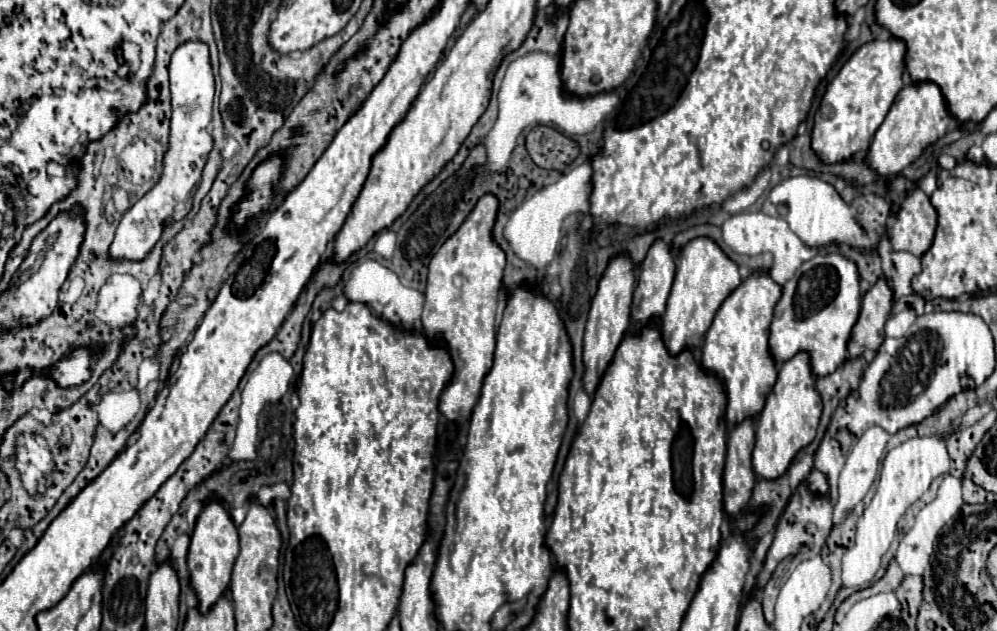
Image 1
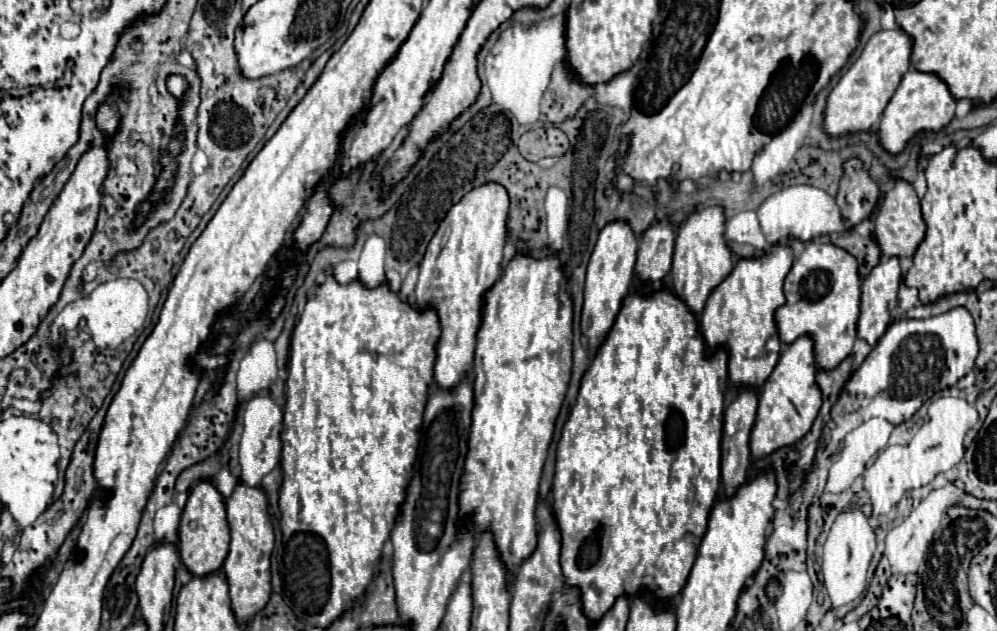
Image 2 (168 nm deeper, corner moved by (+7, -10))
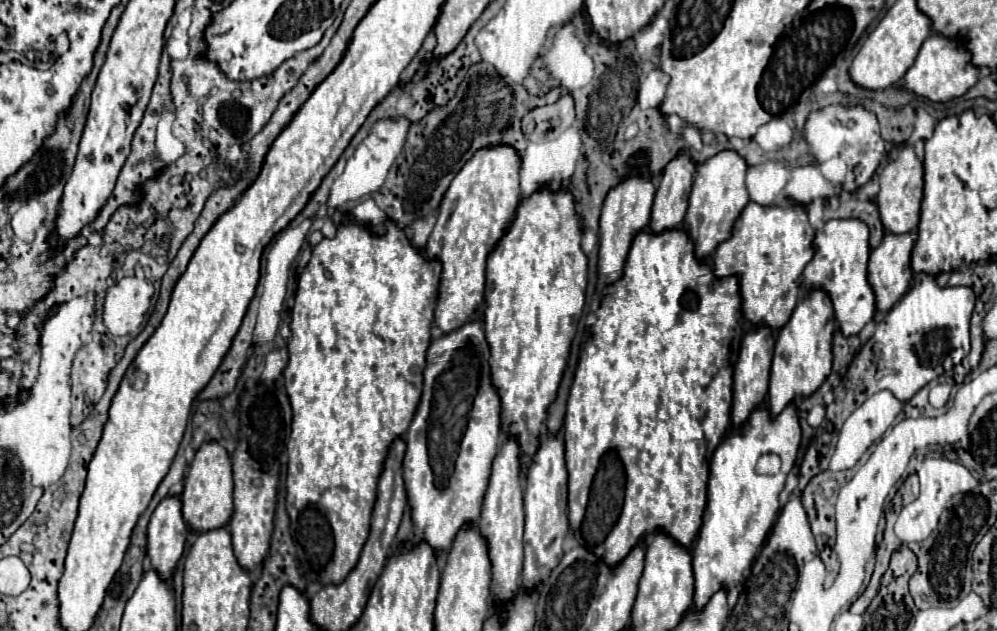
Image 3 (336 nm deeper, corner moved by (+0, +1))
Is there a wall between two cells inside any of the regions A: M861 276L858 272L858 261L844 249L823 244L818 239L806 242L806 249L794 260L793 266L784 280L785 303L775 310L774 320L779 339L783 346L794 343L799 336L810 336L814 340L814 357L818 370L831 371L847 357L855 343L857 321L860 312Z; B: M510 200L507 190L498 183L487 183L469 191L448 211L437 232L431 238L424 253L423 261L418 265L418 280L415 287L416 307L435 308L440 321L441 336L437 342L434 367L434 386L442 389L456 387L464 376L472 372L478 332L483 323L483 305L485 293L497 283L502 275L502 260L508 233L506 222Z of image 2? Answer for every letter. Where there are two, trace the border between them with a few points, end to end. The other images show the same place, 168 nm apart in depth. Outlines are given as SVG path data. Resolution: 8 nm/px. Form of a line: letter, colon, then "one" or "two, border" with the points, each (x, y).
A: one
B: one

